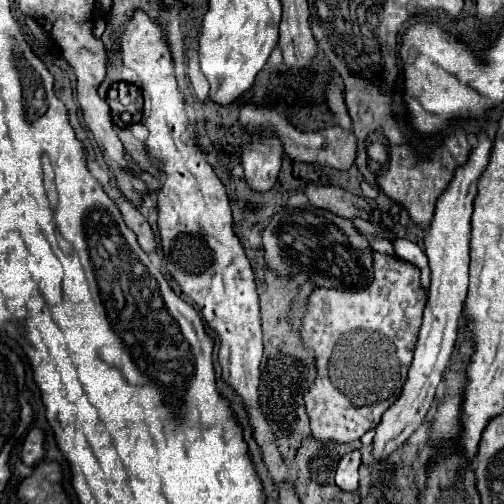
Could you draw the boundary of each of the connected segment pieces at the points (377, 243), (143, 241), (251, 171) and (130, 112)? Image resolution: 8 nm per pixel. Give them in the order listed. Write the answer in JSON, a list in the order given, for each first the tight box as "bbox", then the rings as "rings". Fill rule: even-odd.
[{"bbox":[361,232,396,256],"rings":[[[361,232],[361,234],[363,234],[363,236],[367,238],[367,240],[369,240],[370,246],[373,248],[374,251],[390,256],[396,256],[394,252],[394,247],[389,241],[384,239],[378,239],[369,234],[365,234],[365,232]]]},{"bbox":[119,198,155,252],"rings":[[[121,198],[119,200],[119,210],[123,214],[123,220],[125,224],[135,232],[137,236],[137,242],[139,246],[145,250],[145,252],[155,252],[155,236],[153,236],[153,230],[149,226],[149,222],[145,220],[145,216],[141,214],[141,210],[137,206],[133,206],[127,198]]]},{"bbox":[241,134,283,192],"rings":[[[275,134],[253,140],[243,146],[241,162],[247,184],[257,192],[267,192],[277,182],[283,164],[283,144]]]},{"bbox":[107,82,143,128],"rings":[[[115,82],[109,88],[107,104],[111,108],[113,122],[121,128],[139,122],[143,116],[143,92],[137,84]]]}]

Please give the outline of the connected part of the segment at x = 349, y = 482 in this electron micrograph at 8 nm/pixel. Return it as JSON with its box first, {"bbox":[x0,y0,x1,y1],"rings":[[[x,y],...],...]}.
{"bbox":[335,450,361,492],"rings":[[[353,450],[341,458],[335,474],[335,482],[341,490],[355,492],[359,488],[359,464],[361,464],[359,450]]]}

